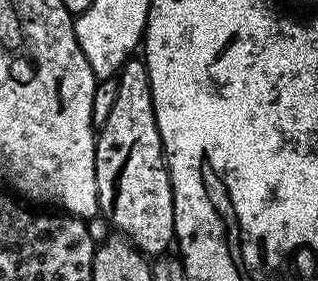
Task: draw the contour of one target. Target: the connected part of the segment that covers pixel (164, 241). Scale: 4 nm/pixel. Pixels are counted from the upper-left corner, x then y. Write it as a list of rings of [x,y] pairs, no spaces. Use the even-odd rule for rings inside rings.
[[[131,56],[131,58],[123,64],[120,73],[117,75],[118,91],[116,92],[116,104],[112,104],[112,112],[108,112],[108,120],[100,127],[96,134],[94,143],[94,163],[96,164],[96,188],[98,189],[98,209],[104,215],[110,214],[110,222],[114,225],[113,229],[121,234],[123,238],[130,239],[130,243],[137,246],[143,254],[147,256],[162,256],[167,253],[166,250],[171,249],[174,237],[174,193],[170,187],[170,171],[166,165],[166,156],[162,149],[162,137],[158,131],[156,124],[156,116],[154,115],[154,101],[152,100],[152,92],[150,91],[150,77],[146,71],[145,61],[141,57]]]

